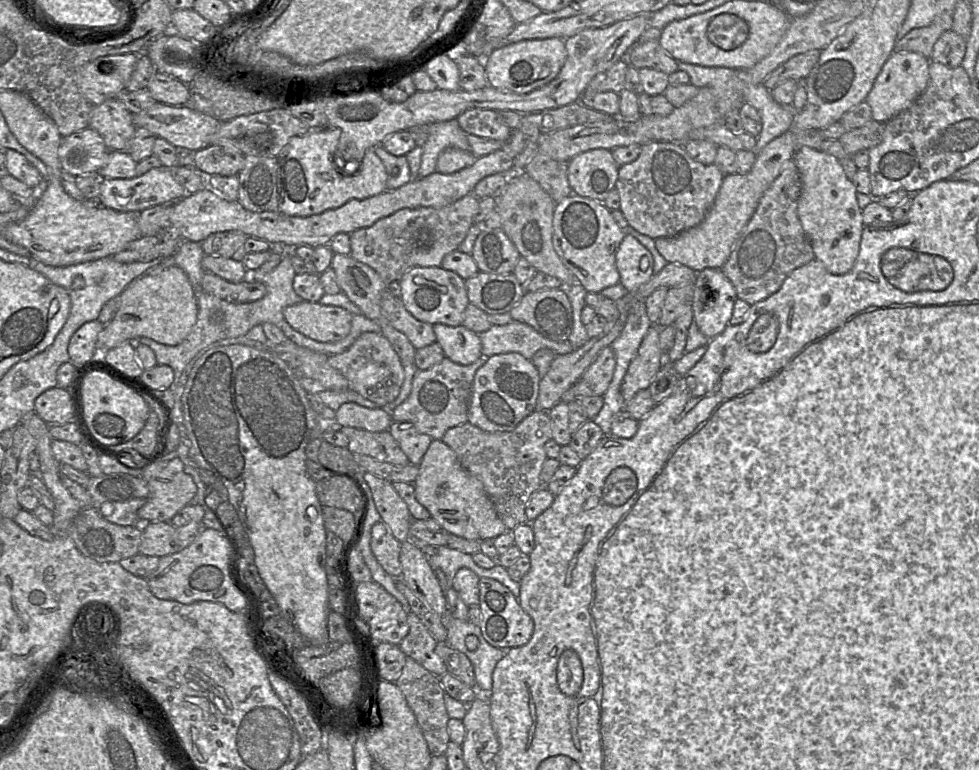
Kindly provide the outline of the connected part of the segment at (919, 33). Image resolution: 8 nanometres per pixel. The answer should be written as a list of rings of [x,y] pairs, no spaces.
[[[942,15],[929,26],[912,29],[897,40],[895,51],[917,52],[931,60],[936,41],[945,31],[952,29],[952,24],[950,15]]]

